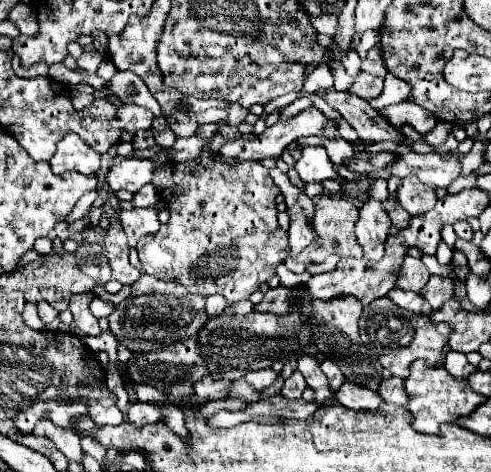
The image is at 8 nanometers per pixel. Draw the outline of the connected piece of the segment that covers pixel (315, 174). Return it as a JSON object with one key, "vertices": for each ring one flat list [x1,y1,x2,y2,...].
{"vertices":[[304,147,302,157,294,163,294,169,298,171,302,181,324,181,338,177,334,163,322,147]]}

